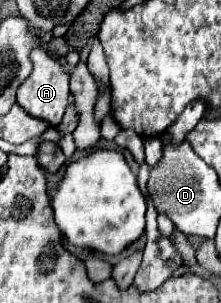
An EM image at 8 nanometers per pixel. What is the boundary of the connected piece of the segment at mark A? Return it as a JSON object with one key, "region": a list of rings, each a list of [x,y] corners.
{"region":[[[36,48],[32,54],[32,76],[18,88],[18,104],[34,118],[40,118],[44,122],[48,122],[52,128],[56,128],[64,116],[64,110],[68,106],[68,98],[70,98],[70,74],[64,70],[64,66],[54,60],[46,50]]]}

